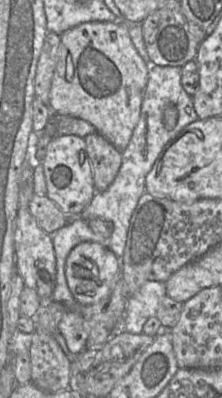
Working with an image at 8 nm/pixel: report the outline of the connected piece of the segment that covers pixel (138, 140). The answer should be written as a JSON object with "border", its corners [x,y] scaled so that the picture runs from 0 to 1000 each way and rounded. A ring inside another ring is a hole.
{"border":[[[676,163],[631,294],[595,332],[572,369],[550,382],[550,407],[523,447],[473,480],[432,482],[423,487],[410,508],[356,545],[306,550],[306,558],[284,570],[225,590],[252,651],[252,709],[225,756],[284,766],[302,779],[338,779],[338,774],[356,769],[311,731],[293,696],[293,658],[302,643],[342,616],[369,608],[437,608],[500,628],[527,648],[541,648],[554,641],[590,543],[631,495],[658,482],[653,447],[662,437],[685,425],[734,369],[833,317],[887,299],[892,291],[869,271],[865,244],[833,231],[815,214],[815,168]],[[432,548],[495,555],[509,563],[509,583],[491,598],[473,598],[459,590],[428,585],[392,563],[396,553]]]}

